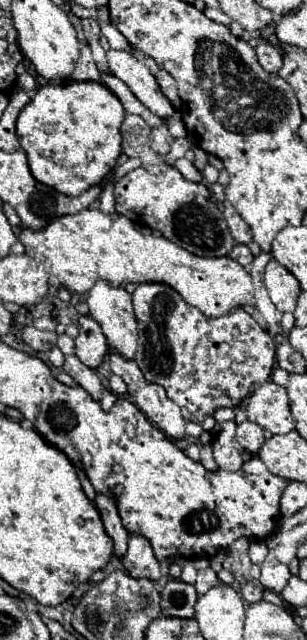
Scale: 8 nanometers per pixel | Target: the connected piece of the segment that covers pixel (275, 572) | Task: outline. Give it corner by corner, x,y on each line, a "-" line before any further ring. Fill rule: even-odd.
268,560
262,564
262,572
260,572
260,584
266,590
272,592
282,592
282,588
286,586
288,578
290,578
290,568
288,564
282,564
278,560

